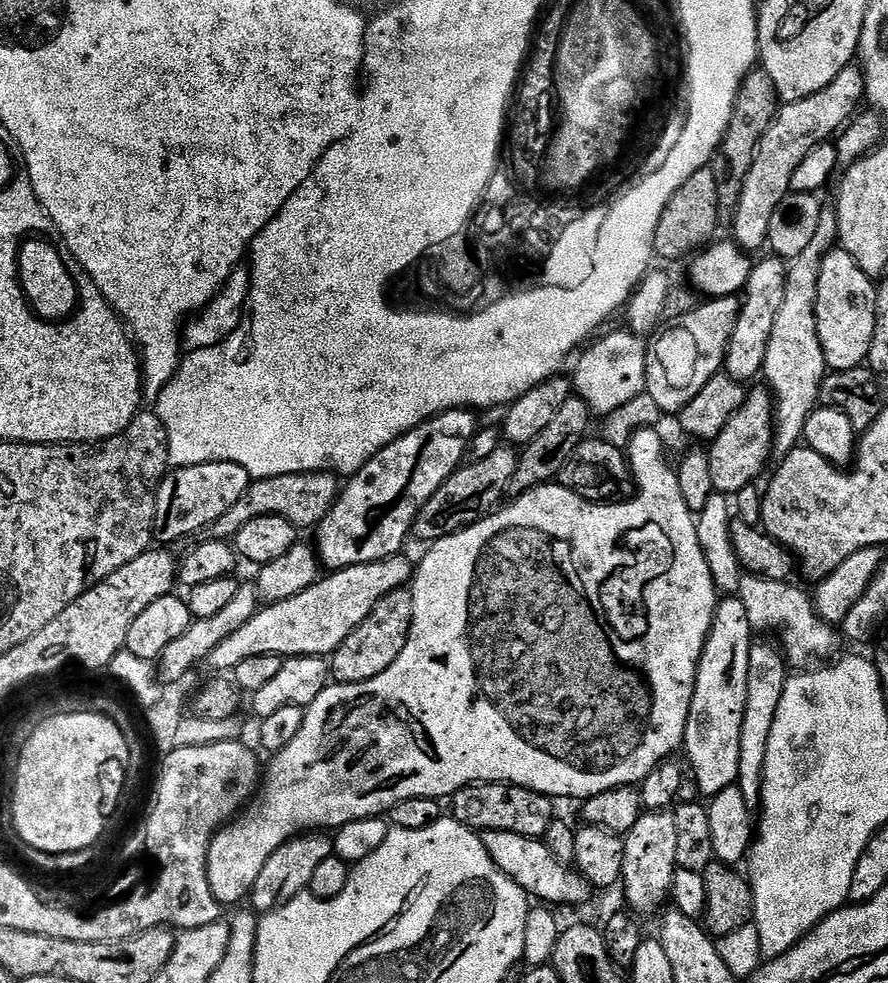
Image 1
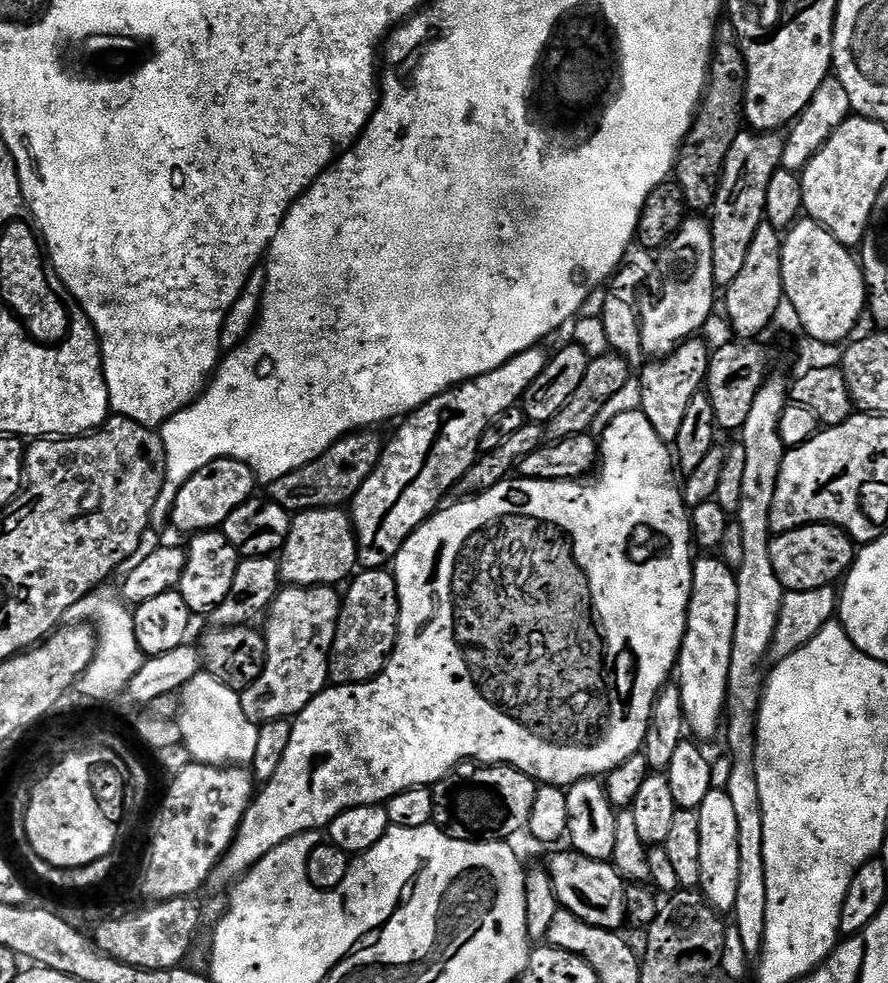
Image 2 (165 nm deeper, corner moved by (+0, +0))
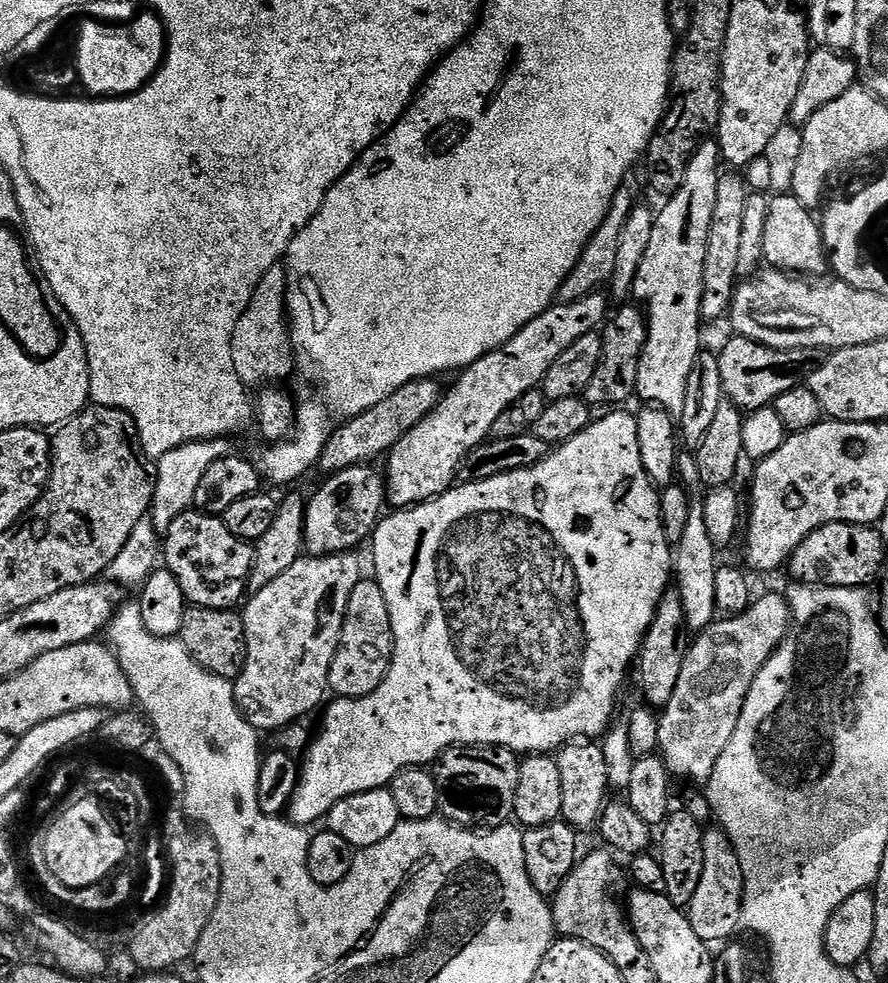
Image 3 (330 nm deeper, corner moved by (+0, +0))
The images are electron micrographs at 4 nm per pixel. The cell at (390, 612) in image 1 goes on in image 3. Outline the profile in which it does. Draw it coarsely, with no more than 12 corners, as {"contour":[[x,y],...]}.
{"contour":[[360,579],[346,602],[329,693],[374,694],[396,639],[386,594]]}

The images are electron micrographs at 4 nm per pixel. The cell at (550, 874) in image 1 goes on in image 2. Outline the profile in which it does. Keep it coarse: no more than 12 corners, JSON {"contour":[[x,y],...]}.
{"contour":[[565,850],[546,871],[560,907],[625,927],[626,881],[612,863]]}

